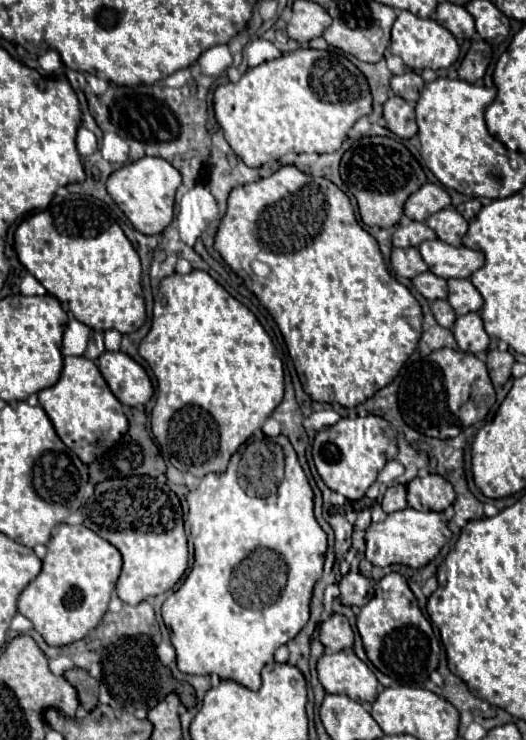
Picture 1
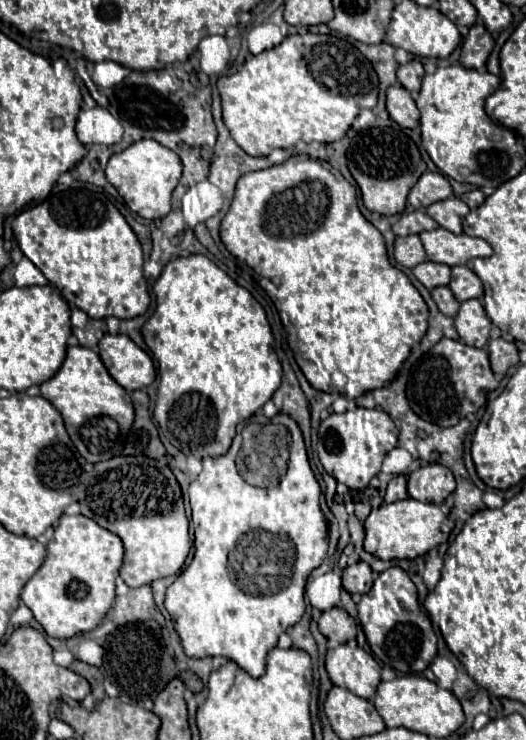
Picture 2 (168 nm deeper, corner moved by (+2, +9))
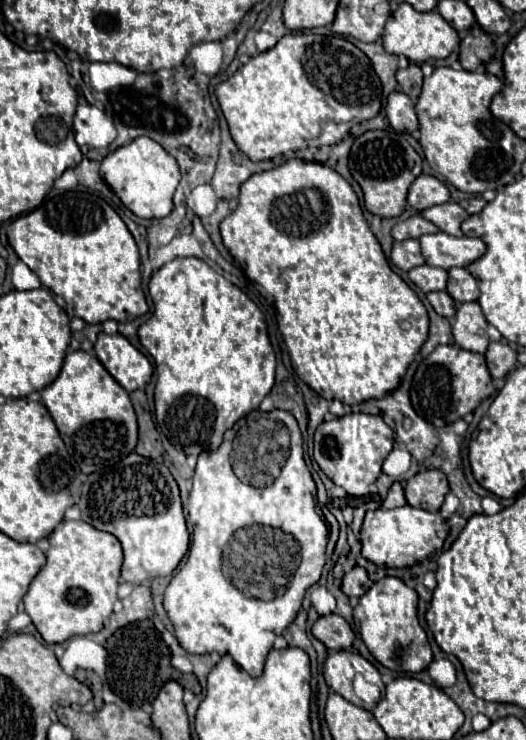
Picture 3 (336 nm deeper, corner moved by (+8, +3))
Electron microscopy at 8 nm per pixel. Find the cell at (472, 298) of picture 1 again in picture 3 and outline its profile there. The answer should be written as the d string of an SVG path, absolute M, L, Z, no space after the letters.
M451 268L447 280L447 292L455 302L475 302L479 298L477 280L467 268Z

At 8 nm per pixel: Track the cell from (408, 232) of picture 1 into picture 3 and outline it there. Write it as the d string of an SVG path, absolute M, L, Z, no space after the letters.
M415 214L405 222L395 224L391 234L395 240L407 240L407 238L421 238L423 234L433 234L433 232L439 232L439 228L433 222L425 220L421 214Z

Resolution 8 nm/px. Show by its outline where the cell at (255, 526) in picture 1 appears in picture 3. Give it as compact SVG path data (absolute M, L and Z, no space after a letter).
M273 410L269 412L269 416L273 416L273 420L281 420L289 428L289 460L285 462L281 476L275 480L273 486L263 490L247 486L241 480L237 480L237 476L233 476L229 464L231 443L238 429L246 424L246 418L240 419L233 428L226 431L223 444L221 443L215 452L203 452L199 456L193 476L193 490L187 502L189 520L193 522L189 556L185 566L173 576L173 580L165 588L163 598L163 608L175 628L175 636L179 636L179 644L189 654L229 654L235 660L235 664L239 664L253 678L263 674L263 664L269 650L273 648L273 640L295 620L305 590L319 580L325 564L325 546L329 538L329 530L315 510L317 490L311 472L307 470L303 460L303 438L297 420L285 410Z

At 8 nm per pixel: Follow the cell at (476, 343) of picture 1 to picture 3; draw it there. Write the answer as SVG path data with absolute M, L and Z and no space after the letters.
M477 302L459 304L453 320L453 338L455 344L463 350L483 354L487 350L487 320Z

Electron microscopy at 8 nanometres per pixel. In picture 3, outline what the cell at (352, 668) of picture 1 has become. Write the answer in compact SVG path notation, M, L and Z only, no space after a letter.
M356 650L333 652L327 656L327 660L323 664L325 682L333 692L337 692L339 696L343 696L345 700L349 700L351 704L355 704L359 708L372 711L377 703L365 703L363 700L359 700L353 692L353 676L357 674L363 676L367 682L377 685L384 696L386 686L382 681L382 675Z

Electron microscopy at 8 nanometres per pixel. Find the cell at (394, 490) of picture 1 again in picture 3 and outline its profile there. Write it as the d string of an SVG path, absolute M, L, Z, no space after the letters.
M393 482L393 486L389 488L389 494L387 494L383 506L385 508L399 508L399 506L405 506L405 504L407 504L407 500L403 496L403 486L399 482Z

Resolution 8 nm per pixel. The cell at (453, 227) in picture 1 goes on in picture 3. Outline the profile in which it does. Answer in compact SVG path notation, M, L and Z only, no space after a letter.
M453 200L439 204L439 206L431 206L427 210L421 212L429 222L433 222L441 232L451 234L451 236L461 236L461 222L469 218L469 214Z

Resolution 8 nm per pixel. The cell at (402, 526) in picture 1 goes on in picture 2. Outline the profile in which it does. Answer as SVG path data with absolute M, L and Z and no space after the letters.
M405 498L393 504L383 504L371 510L364 523L364 549L381 560L415 560L431 548L447 542L454 523L441 512L437 504L425 504L413 498Z

